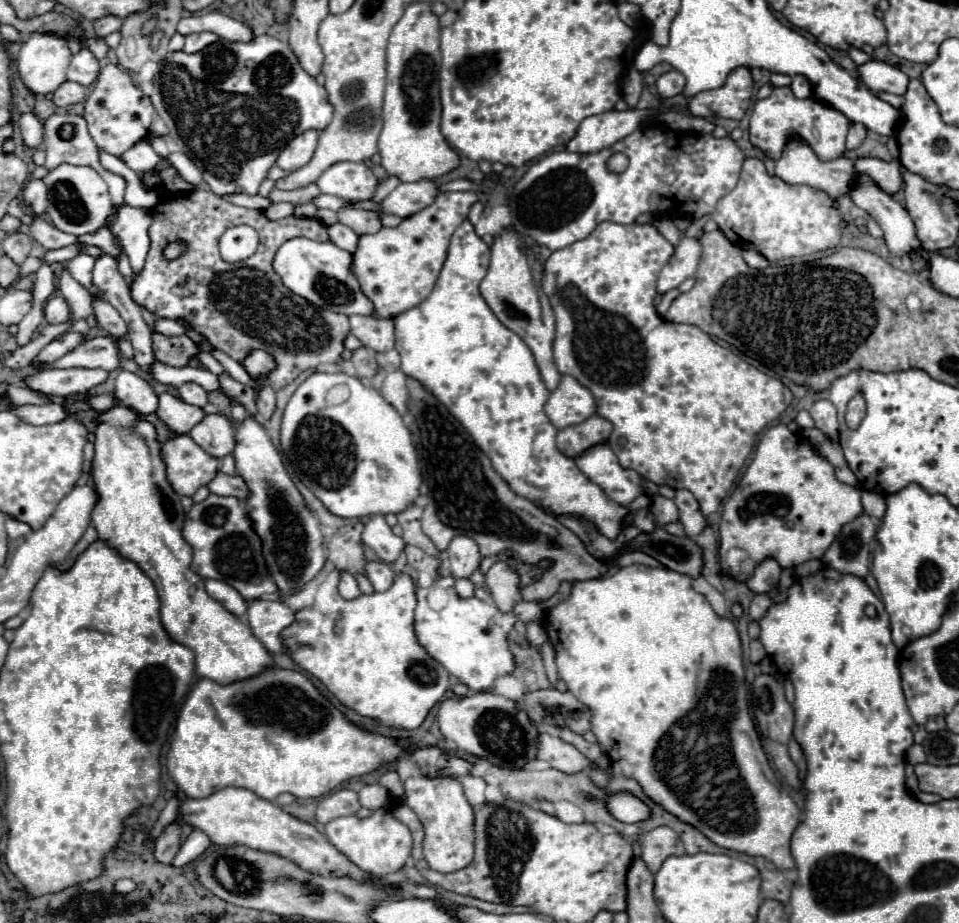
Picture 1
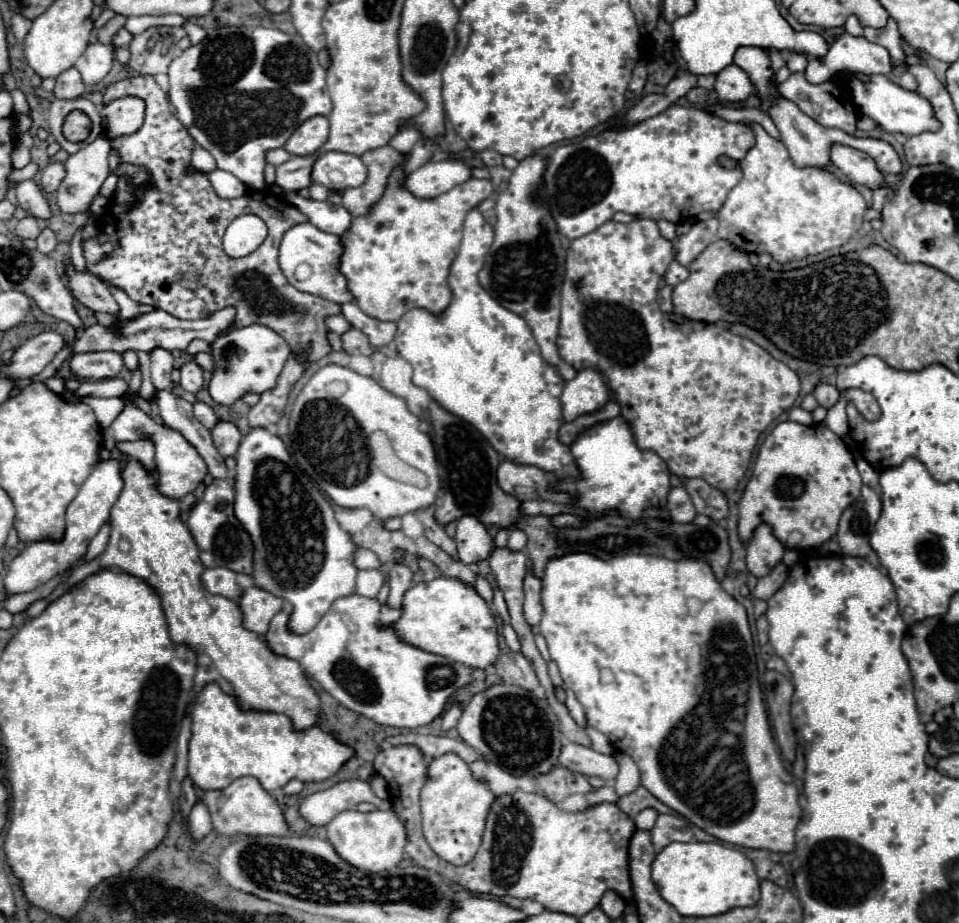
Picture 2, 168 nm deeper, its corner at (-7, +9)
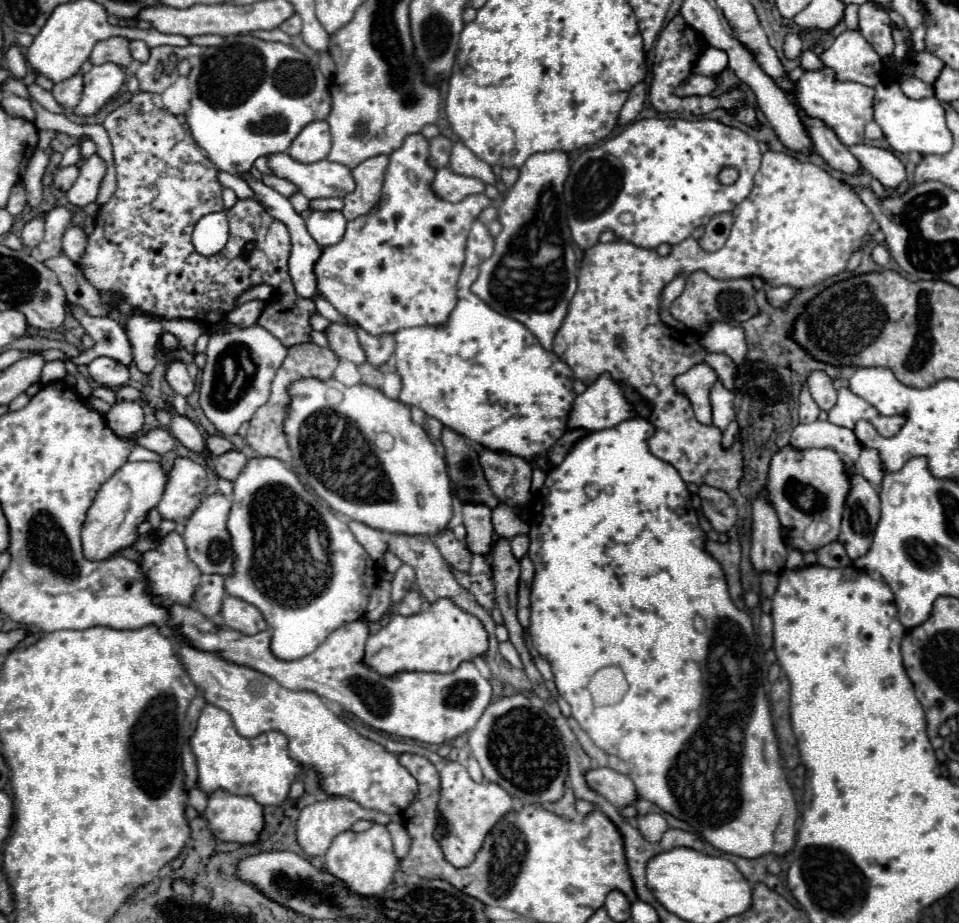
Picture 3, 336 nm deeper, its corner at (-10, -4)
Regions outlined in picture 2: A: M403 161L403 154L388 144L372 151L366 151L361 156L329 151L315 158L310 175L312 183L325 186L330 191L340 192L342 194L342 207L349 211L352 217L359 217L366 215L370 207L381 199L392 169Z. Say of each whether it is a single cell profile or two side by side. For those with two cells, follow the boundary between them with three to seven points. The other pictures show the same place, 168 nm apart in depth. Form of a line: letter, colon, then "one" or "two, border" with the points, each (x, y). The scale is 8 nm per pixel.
A: two, border (360, 156), (360, 160), (367, 169), (364, 181), (358, 186), (347, 186), (340, 192)

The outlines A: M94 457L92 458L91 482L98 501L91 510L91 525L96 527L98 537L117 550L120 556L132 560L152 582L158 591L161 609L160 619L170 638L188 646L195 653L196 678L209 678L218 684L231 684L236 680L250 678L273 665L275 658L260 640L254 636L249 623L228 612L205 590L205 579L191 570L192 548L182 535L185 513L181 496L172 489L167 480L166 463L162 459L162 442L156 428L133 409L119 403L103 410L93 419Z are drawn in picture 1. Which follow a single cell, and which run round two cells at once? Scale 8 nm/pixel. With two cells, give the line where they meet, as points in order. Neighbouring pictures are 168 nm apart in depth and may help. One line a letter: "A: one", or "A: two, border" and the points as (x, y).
A: one

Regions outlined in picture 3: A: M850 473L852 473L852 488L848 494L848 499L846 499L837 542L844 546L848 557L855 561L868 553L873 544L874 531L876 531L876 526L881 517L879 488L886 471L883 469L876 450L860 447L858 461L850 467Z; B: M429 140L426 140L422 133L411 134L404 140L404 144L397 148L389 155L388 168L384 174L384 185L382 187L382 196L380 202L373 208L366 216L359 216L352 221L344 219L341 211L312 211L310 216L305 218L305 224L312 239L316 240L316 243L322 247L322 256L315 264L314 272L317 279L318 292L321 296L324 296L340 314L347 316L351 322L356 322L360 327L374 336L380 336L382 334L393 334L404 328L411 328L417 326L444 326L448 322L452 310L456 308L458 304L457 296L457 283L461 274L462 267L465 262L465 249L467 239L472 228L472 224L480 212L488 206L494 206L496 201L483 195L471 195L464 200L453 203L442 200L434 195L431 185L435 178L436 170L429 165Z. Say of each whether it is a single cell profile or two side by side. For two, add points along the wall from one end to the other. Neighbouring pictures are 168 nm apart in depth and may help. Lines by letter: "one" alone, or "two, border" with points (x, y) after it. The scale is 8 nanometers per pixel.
A: two, border (852, 466), (865, 478), (878, 488)
B: two, border (347, 221), (341, 238), (336, 243), (328, 245), (323, 249)

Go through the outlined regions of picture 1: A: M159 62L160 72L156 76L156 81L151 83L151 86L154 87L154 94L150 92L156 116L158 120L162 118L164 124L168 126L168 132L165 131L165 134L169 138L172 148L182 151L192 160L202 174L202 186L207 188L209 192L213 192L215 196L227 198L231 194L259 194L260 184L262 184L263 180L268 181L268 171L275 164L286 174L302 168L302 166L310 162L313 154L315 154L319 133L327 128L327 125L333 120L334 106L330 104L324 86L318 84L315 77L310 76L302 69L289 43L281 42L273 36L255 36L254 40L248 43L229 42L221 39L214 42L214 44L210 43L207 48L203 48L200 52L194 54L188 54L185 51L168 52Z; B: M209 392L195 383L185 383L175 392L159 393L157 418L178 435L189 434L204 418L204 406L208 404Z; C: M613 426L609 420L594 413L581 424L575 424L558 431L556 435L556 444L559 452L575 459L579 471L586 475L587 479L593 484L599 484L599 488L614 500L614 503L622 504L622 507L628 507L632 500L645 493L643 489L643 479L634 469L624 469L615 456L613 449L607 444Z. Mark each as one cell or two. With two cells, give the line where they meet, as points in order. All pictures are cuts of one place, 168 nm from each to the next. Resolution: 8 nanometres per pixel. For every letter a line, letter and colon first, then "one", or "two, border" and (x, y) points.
A: two, border (318, 133), (314, 129), (308, 129), (296, 135), (279, 152), (275, 163)
B: two, border (175, 391), (188, 403), (203, 409)
C: two, border (606, 443), (595, 444), (574, 458)

